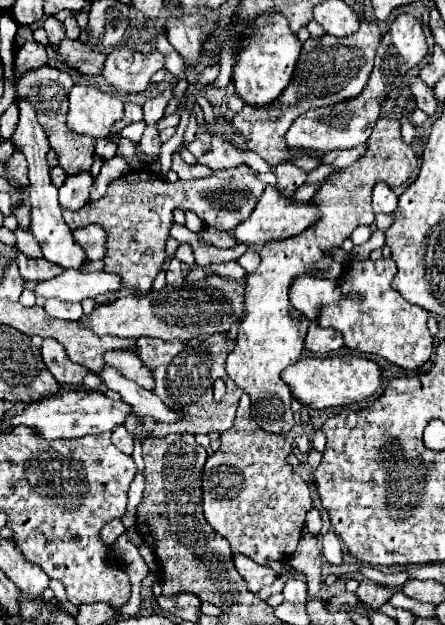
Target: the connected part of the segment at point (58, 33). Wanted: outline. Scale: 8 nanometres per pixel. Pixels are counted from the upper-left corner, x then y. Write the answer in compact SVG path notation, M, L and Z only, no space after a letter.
M47 17L47 21L45 21L43 27L45 27L45 31L47 31L47 37L49 37L51 45L59 43L61 37L65 35L65 27L63 27L63 23L61 23L59 19L55 19L55 17Z

